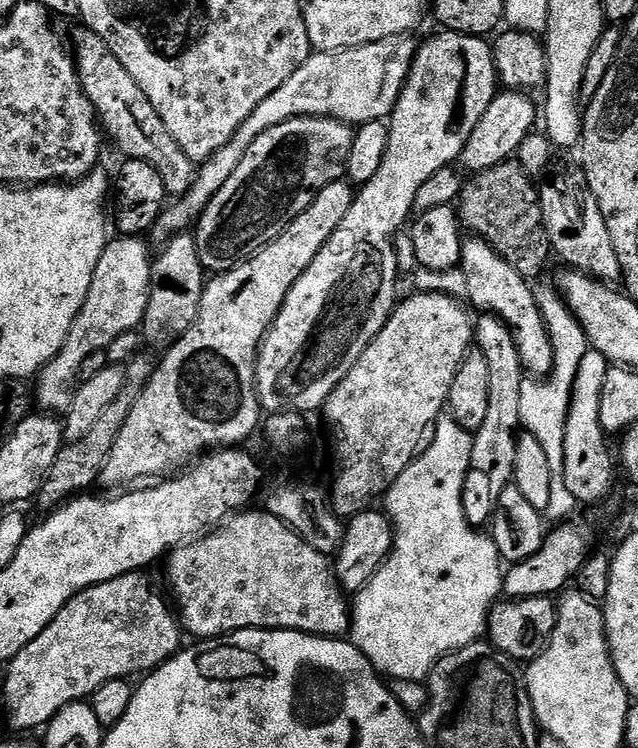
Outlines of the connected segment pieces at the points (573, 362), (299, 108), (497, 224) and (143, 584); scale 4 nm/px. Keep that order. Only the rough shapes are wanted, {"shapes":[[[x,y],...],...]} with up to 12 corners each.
{"shapes":[[[536,284],[554,350],[552,375],[525,378],[518,414],[550,466],[552,522],[578,501],[566,490],[566,418],[590,351],[555,287]],[[417,41],[311,56],[199,165],[151,239],[189,231],[254,138],[299,116],[387,121]],[[515,158],[475,173],[458,215],[518,274],[553,255],[537,185]],[[143,571],[80,592],[8,661],[16,728],[181,651]]]}

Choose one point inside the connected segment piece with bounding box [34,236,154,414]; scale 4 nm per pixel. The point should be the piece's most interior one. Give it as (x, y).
(118, 297)

